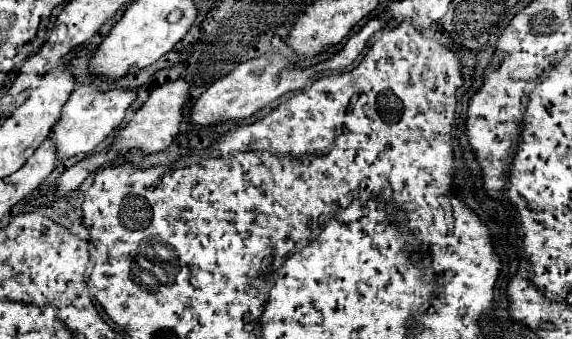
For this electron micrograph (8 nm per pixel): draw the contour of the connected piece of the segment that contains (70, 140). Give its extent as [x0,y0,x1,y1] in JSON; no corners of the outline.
[48,85,136,161]

